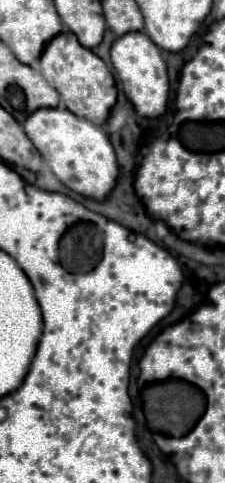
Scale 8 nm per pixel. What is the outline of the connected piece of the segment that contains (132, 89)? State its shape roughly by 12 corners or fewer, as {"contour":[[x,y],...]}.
{"contour":[[146,34],[112,44],[124,94],[142,118],[166,112],[166,62]]}

